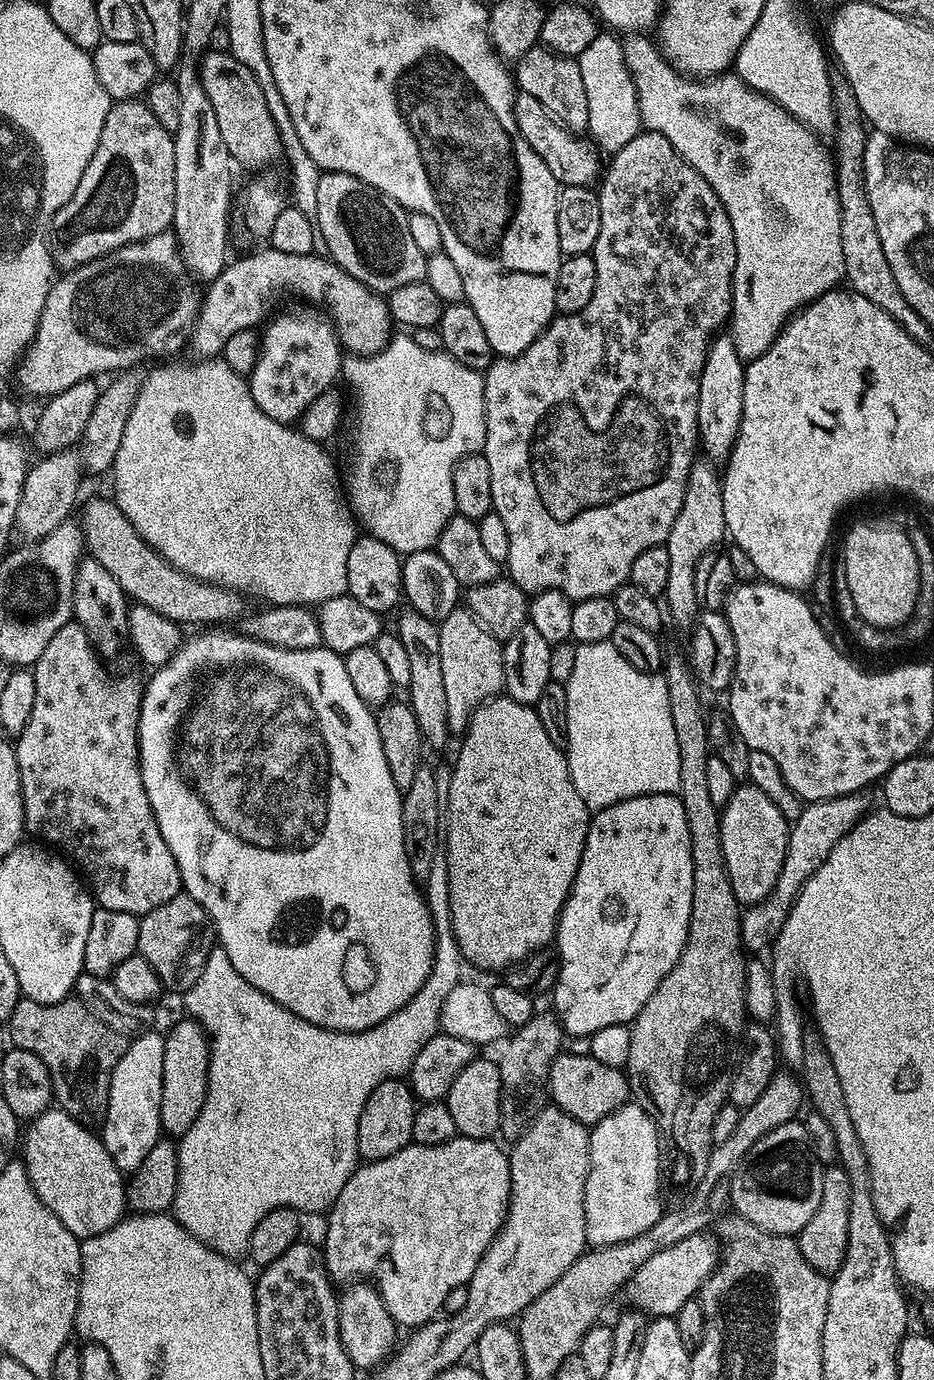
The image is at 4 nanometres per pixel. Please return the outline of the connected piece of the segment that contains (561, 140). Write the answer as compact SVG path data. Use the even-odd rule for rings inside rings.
M520 92L515 97L510 112L513 117L516 115L515 131L544 159L553 181L560 183L561 180L564 184L588 184L592 179L592 183L597 179L597 153L594 151L593 145L587 139L579 140L576 137L579 135L575 131L565 128L563 124L556 123L533 96Z

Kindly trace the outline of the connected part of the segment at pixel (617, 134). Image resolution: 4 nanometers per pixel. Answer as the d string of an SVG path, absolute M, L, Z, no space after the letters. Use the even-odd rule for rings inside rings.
M598 34L582 50L578 63L582 70L582 87L586 90L587 135L601 153L611 154L622 150L622 146L641 131L642 125L640 108L636 105L636 88L628 67L624 65L623 45L615 35L607 35Z

